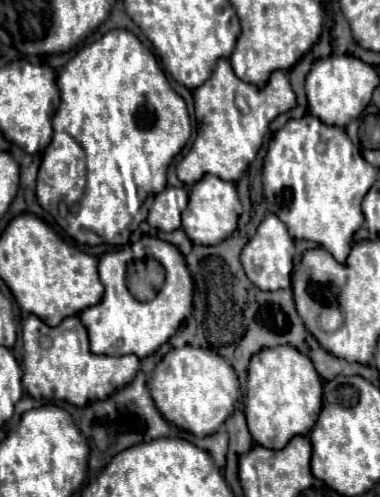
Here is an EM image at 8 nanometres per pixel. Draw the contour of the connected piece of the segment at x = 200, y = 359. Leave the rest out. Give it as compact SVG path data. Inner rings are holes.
M182 346L172 348L160 360L148 380L148 390L156 402L156 408L168 422L204 438L214 434L232 414L240 386L232 366L214 350Z

